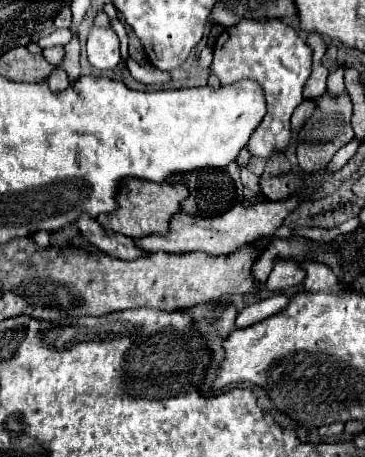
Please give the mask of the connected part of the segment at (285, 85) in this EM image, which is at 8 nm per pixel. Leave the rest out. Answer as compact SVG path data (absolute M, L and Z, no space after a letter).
M244 19L216 39L210 73L218 77L220 85L234 85L250 79L256 81L264 91L266 115L246 145L252 157L268 163L280 151L284 151L284 143L290 139L290 115L304 99L302 89L310 77L310 67L312 49L280 19L270 19L264 23Z

